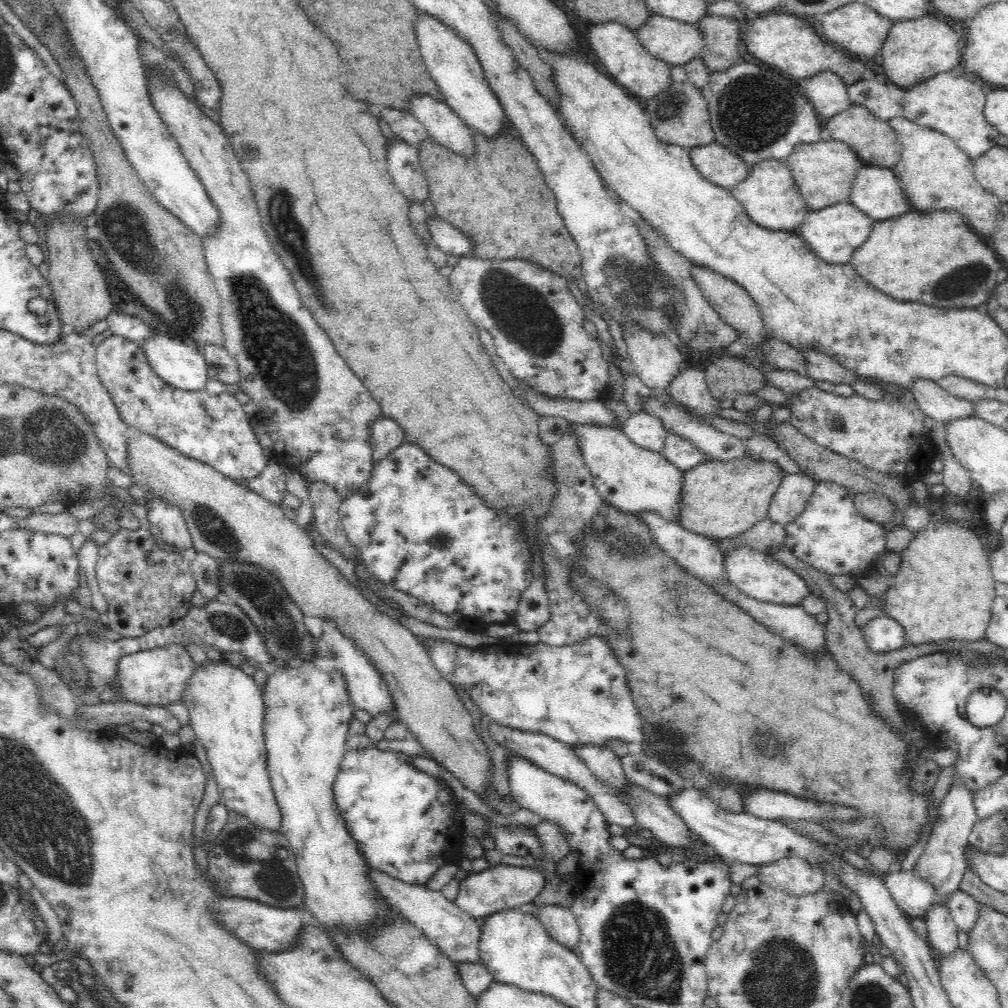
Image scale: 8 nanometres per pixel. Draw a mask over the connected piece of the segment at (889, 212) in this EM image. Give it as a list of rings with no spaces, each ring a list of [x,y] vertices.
[[[882,166],[860,167],[849,202],[874,221],[885,221],[913,210],[893,169]]]

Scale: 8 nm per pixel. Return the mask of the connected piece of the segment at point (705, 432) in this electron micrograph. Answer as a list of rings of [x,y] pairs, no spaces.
[[[654,394],[645,397],[642,400],[641,406],[642,411],[657,416],[662,421],[662,425],[664,425],[666,431],[672,431],[674,435],[680,435],[684,441],[690,441],[696,449],[701,450],[701,452],[707,456],[704,461],[736,460],[736,458],[745,458],[746,456],[749,456],[748,451],[746,451],[744,440],[725,434],[724,432],[721,432],[720,429],[714,428],[710,423],[698,421],[698,419],[686,415],[684,411],[678,409],[678,406],[661,401]]]

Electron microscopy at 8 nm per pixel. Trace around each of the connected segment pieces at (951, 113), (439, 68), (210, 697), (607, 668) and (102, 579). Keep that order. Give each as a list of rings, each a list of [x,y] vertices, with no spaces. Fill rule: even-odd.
[[[950,72],[934,74],[922,83],[905,89],[902,116],[926,128],[933,128],[950,137],[970,158],[982,156],[989,148],[998,145],[1001,135],[986,122],[984,116],[986,96],[981,82],[970,75],[953,76]]]
[[[416,10],[414,34],[418,38],[420,52],[424,56],[428,74],[438,85],[444,102],[466,123],[471,130],[477,130],[484,136],[496,136],[504,128],[504,113],[501,102],[489,87],[481,64],[470,44],[453,28],[442,24],[429,14]]]
[[[207,659],[205,665],[197,667],[194,664],[194,672],[180,700],[188,707],[188,720],[196,733],[196,741],[201,742],[207,752],[218,784],[219,803],[261,830],[280,832],[282,816],[266,769],[262,731],[266,707],[257,682],[228,661],[210,662]]]
[[[602,634],[590,636],[582,642],[568,646],[550,646],[543,642],[527,646],[506,646],[506,653],[482,652],[477,648],[454,645],[450,641],[431,639],[435,643],[428,656],[442,678],[450,682],[454,688],[462,688],[491,722],[522,732],[545,734],[570,746],[605,746],[605,742],[614,739],[637,742],[641,745],[644,742],[642,715],[638,713],[630,687],[626,683],[626,669],[620,665],[618,657],[614,655]]]
[[[143,526],[133,531],[121,527],[106,544],[98,546],[96,580],[108,604],[104,618],[110,629],[126,638],[142,636],[149,630],[171,625],[182,618],[192,606],[190,600],[197,590],[191,572],[190,555],[167,552],[154,540],[151,532]]]

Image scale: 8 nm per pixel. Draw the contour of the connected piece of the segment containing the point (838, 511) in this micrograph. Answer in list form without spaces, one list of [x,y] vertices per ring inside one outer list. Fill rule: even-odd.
[[[816,481],[814,490],[802,514],[785,524],[785,545],[800,561],[828,574],[852,574],[854,570],[866,572],[878,554],[886,548],[886,530],[878,522],[868,520],[855,509],[855,499],[842,485],[832,481]]]

